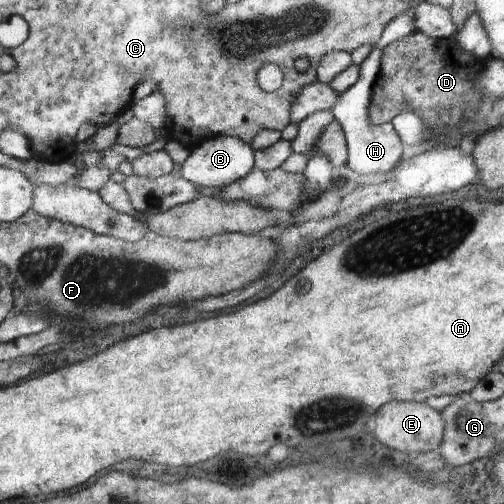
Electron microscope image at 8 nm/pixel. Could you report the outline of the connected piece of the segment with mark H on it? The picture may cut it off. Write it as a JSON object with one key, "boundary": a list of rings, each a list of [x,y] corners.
{"boundary":[[[373,45],[363,62],[358,64],[358,79],[335,99],[335,104],[330,106],[329,110],[344,134],[347,149],[346,170],[361,176],[375,172],[389,172],[393,166],[396,166],[401,156],[402,142],[391,123],[371,124],[366,111],[370,88],[377,78],[381,55],[382,50],[377,45]]]}

